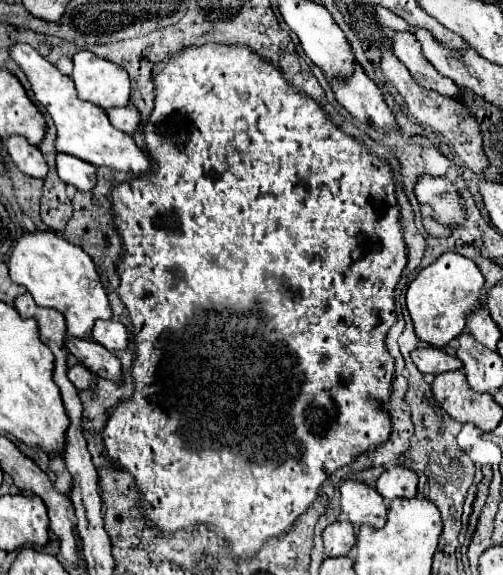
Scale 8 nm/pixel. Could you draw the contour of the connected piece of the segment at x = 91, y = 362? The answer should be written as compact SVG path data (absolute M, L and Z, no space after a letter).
M66 338L66 348L72 356L78 358L80 364L90 368L92 374L110 380L120 376L120 360L98 342L88 338Z

